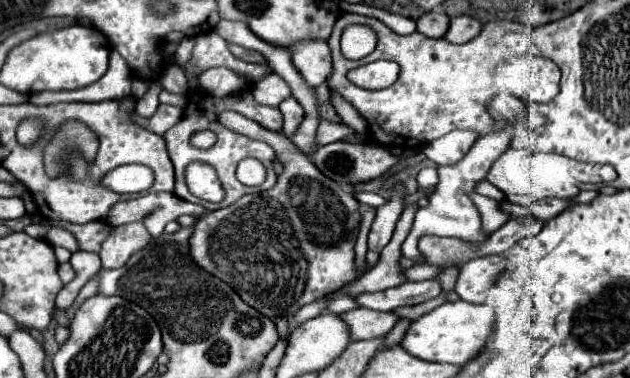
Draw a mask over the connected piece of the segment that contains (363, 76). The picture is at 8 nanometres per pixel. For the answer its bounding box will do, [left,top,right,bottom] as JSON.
[348,60,398,90]

